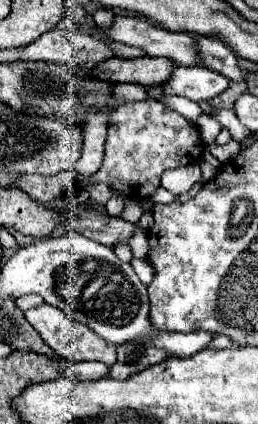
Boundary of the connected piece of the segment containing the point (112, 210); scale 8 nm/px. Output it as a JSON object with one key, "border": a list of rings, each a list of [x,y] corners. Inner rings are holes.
{"border":[[[114,194],[108,202],[106,202],[106,211],[110,216],[120,216],[120,212],[124,210],[124,196]]]}

